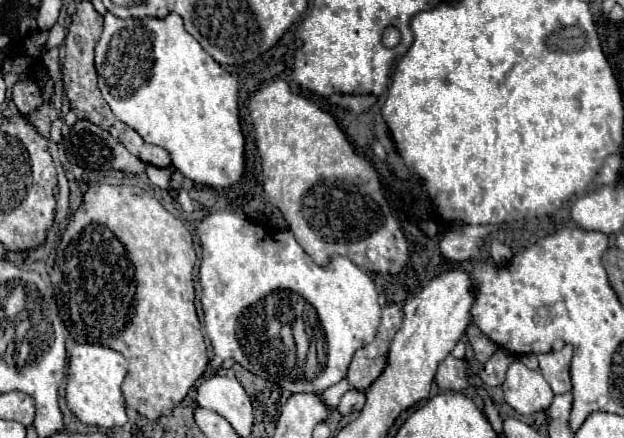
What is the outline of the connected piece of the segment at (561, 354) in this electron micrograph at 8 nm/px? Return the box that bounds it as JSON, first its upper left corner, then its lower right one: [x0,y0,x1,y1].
[539,344,573,394]

